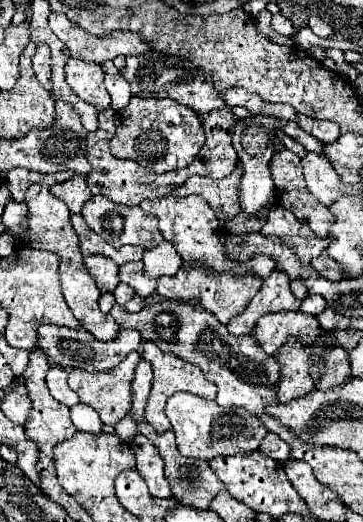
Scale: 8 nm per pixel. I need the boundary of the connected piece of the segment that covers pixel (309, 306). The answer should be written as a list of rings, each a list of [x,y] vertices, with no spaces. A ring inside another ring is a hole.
[[[309,295],[303,299],[303,305],[301,305],[301,311],[303,313],[309,313],[309,315],[319,315],[327,309],[327,303],[321,295]]]

